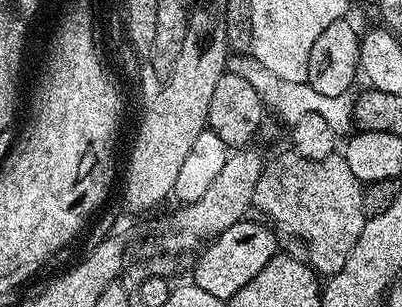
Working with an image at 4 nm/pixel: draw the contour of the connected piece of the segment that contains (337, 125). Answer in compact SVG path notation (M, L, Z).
M235 53L229 59L228 70L229 73L248 80L248 84L252 84L252 88L256 88L263 107L270 109L271 106L275 114L283 118L286 124L292 124L304 116L315 114L316 116L324 116L324 120L328 120L328 124L336 132L351 129L355 100L353 93L341 94L340 96L320 96L320 92L316 92L316 88L312 88L307 81L292 84L292 80L280 80L280 76L272 76L272 72L268 72L268 68L264 68L264 64L260 64L260 60L256 60L247 53Z

